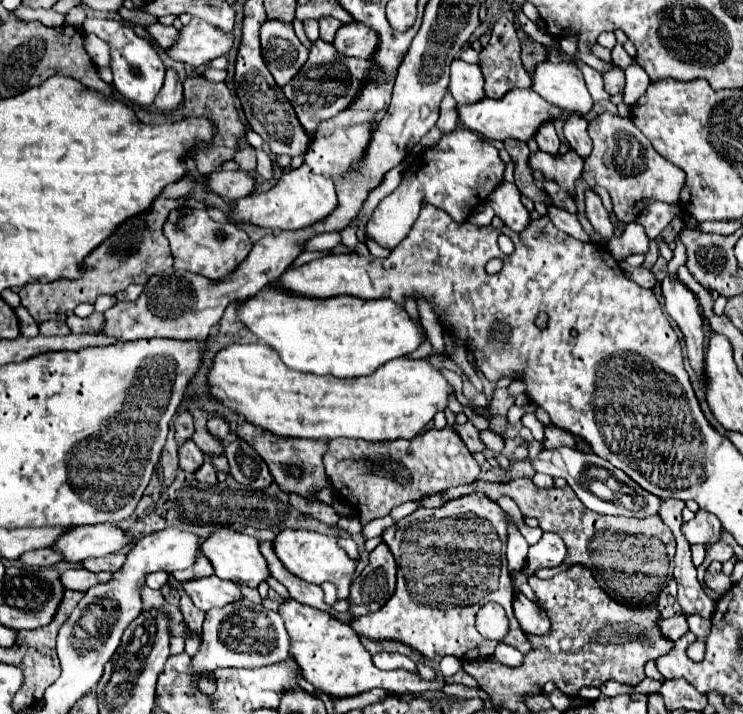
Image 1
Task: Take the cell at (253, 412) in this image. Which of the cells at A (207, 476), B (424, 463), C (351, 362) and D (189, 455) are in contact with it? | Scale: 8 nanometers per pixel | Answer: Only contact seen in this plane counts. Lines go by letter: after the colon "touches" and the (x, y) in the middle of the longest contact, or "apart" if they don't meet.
A: apart
B: touches (375, 441)
C: touches (323, 374)
D: apart

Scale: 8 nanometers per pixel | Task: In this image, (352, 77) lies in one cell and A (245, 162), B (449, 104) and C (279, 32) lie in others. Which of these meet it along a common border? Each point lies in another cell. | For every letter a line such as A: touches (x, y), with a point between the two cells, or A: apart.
A: apart
B: apart
C: touches (298, 70)

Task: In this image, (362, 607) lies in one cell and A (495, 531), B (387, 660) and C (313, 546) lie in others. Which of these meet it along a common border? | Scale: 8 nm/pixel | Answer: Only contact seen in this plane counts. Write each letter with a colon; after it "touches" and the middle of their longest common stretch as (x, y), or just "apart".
A: touches (395, 582)
B: apart
C: touches (349, 589)

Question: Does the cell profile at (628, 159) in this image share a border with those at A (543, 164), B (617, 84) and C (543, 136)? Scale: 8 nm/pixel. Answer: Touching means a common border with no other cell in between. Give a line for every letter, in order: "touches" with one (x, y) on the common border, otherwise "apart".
A: touches (582, 168)
B: apart
C: apart

